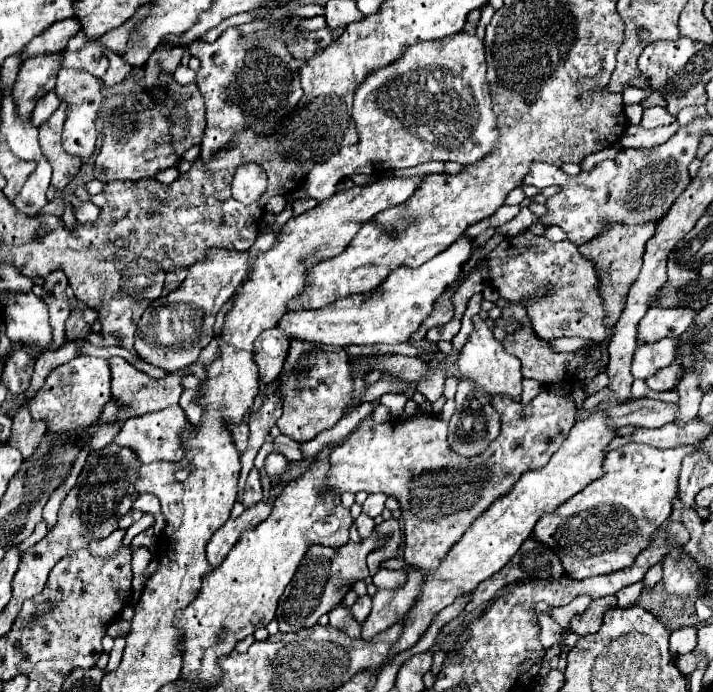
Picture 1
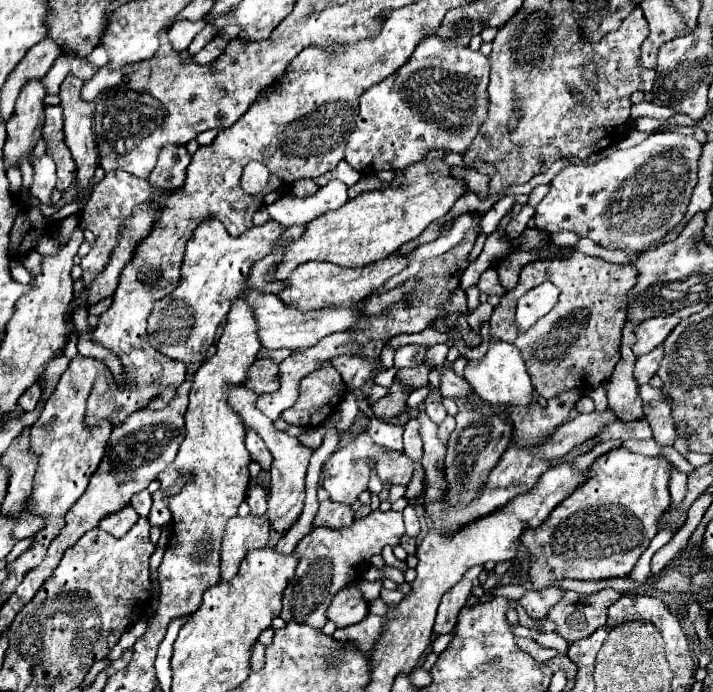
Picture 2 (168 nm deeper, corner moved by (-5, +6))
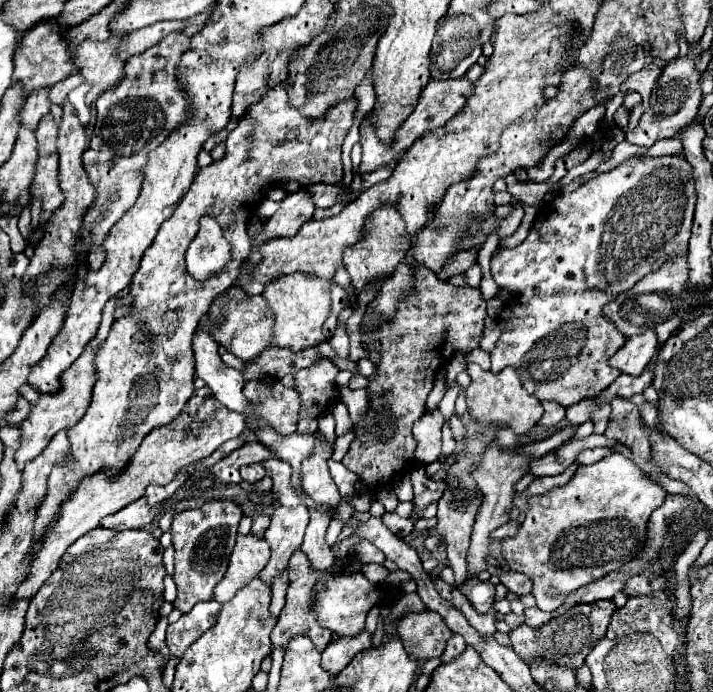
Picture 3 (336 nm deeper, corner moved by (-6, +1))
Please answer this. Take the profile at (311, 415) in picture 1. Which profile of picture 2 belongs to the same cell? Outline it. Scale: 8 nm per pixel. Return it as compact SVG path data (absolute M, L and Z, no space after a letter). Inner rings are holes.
M327 363L301 381L297 403L283 411L281 419L289 425L319 427L331 415L331 411L337 409L345 391L347 389L341 375L331 363Z

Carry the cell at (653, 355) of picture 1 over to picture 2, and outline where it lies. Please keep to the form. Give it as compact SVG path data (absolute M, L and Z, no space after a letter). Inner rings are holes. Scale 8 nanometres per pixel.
M659 345L651 353L639 357L639 361L635 365L635 379L637 379L639 385L647 383L657 373L661 359L663 359L663 345Z

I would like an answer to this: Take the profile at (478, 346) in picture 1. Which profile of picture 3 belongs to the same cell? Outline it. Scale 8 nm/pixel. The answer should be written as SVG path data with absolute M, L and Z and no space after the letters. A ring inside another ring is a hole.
M504 368L500 374L492 372L468 372L470 376L470 386L464 390L466 402L468 402L468 412L470 416L484 428L496 430L498 426L512 428L516 434L528 434L530 428L536 426L536 422L542 418L542 404L534 396L530 396L516 372L512 368Z

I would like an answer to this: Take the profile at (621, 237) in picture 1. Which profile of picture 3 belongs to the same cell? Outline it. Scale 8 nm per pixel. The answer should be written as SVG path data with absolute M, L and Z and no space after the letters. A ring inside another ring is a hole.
M586 290L578 294L534 296L528 302L508 302L498 318L502 334L492 350L490 370L502 372L512 366L530 396L554 400L562 406L598 396L620 376L618 370L608 366L608 358L626 342L624 334L600 314L610 300L614 296L606 292Z

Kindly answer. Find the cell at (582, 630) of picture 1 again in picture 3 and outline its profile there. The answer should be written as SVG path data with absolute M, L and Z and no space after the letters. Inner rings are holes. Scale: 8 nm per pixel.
M598 600L598 602L592 602L592 604L578 604L576 608L570 608L568 612L554 616L548 624L540 626L538 630L528 628L526 624L520 624L518 628L514 628L508 634L510 636L510 648L526 664L532 664L536 660L546 658L552 664L560 664L564 668L578 670L584 664L590 650L596 646L596 642L600 638L604 638L612 612L614 612L614 602L612 600Z

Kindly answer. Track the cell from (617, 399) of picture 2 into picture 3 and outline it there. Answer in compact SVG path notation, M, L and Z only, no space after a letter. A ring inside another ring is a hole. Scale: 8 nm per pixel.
M626 398L612 400L612 414L604 436L628 446L636 456L650 460L650 442L644 434L640 412Z

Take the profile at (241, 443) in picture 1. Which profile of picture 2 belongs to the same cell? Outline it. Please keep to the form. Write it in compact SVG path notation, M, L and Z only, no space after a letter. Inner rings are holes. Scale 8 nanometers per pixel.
M247 429L245 445L247 445L247 451L251 453L251 459L253 459L253 461L257 461L257 463L261 463L261 467L263 467L263 469L269 469L269 465L271 465L271 453L267 451L267 447L265 447L263 439L261 439L255 431Z

